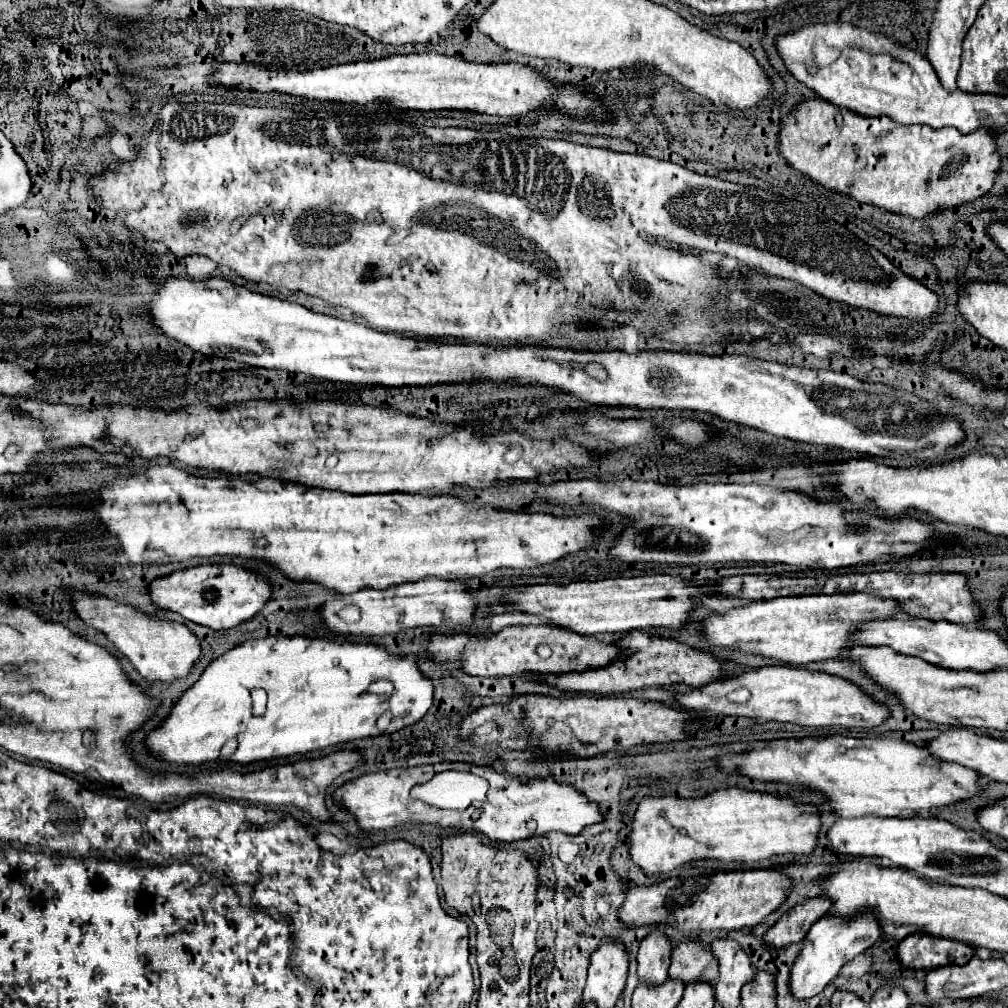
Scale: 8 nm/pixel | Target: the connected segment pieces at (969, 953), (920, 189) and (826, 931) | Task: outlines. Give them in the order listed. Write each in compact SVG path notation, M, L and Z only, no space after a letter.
M924 934L904 938L896 948L898 964L912 970L930 970L948 964L964 964L974 956L974 946Z
M808 100L800 104L798 110L782 116L778 154L784 156L790 168L810 176L814 182L828 190L846 194L860 204L872 204L886 212L912 216L916 220L980 198L992 188L994 172L1000 168L995 134L989 130L978 129L972 134L961 134L952 127L932 130L928 126L916 124L902 128L886 116L864 118L822 100Z
M864 914L864 916L856 916L850 922L840 920L836 916L824 916L820 918L810 932L806 934L806 938L802 940L802 950L796 956L792 968L790 968L790 978L788 978L788 986L790 992L796 1000L808 1000L816 994L820 994L826 984L830 980L834 980L840 972L840 968L850 962L854 956L858 956L860 952L864 952L866 948L870 948L874 942L878 942L882 938L882 930L876 922L876 918Z

